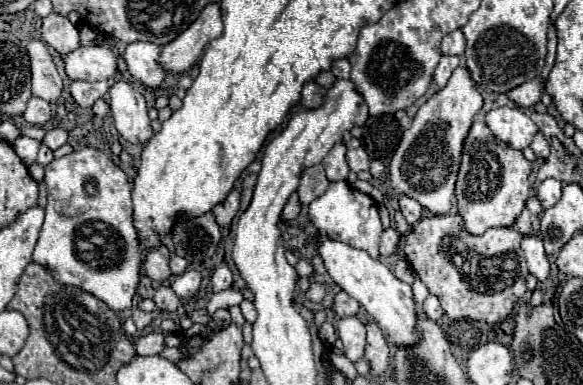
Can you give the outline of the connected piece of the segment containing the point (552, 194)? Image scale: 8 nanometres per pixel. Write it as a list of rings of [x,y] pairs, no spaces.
[[[548,178],[536,188],[536,192],[538,192],[538,198],[540,198],[542,206],[552,208],[562,198],[562,184],[554,178]]]

